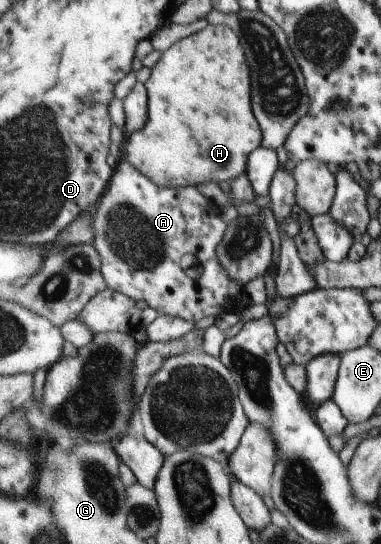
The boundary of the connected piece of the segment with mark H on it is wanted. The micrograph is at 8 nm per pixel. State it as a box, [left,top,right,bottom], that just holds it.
[122,24,263,187]

